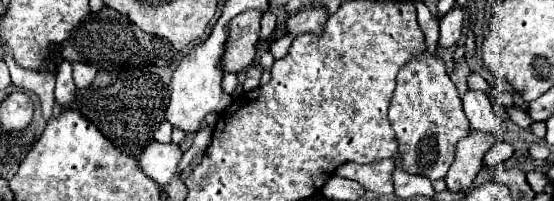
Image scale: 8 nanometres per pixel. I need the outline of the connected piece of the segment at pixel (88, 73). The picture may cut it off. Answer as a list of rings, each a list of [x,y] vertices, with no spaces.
[[[72,63],[72,65],[74,65],[74,81],[78,89],[88,89],[88,85],[92,85],[96,77],[96,69],[90,65],[82,65],[82,63]]]

